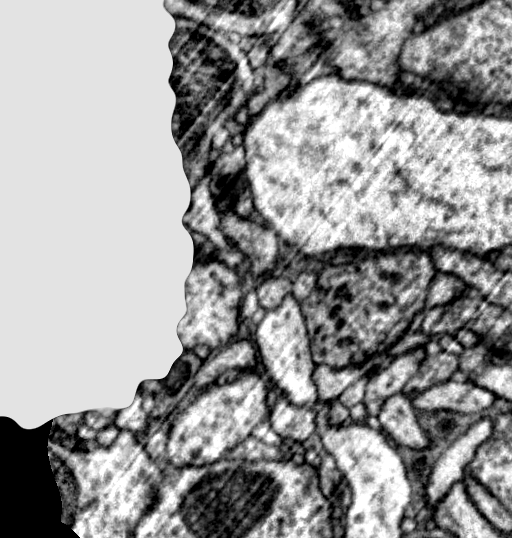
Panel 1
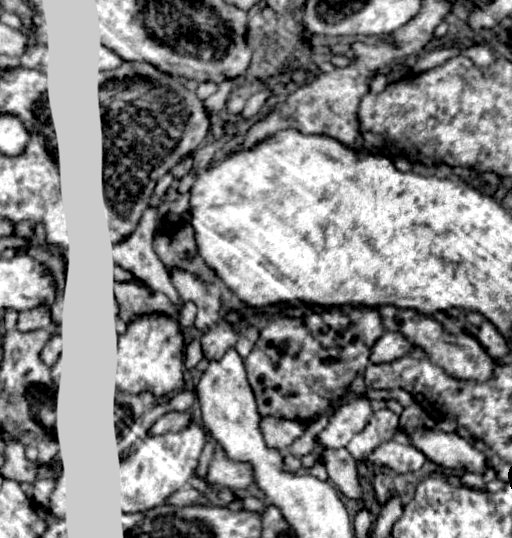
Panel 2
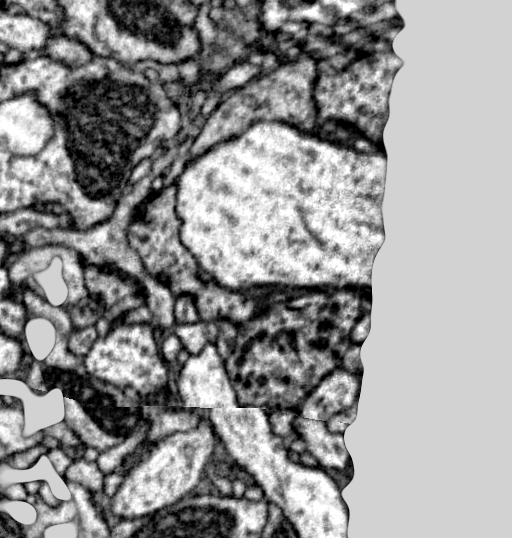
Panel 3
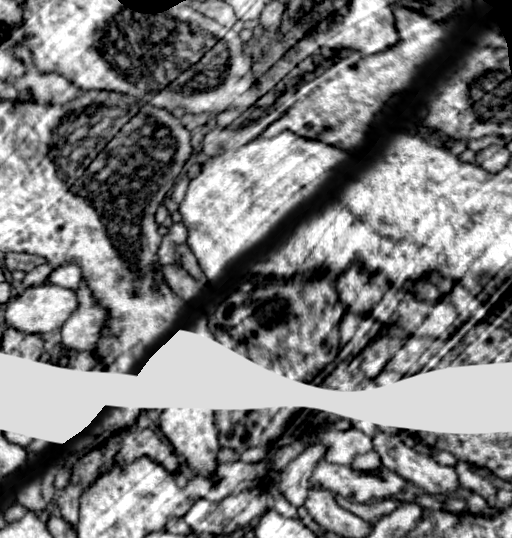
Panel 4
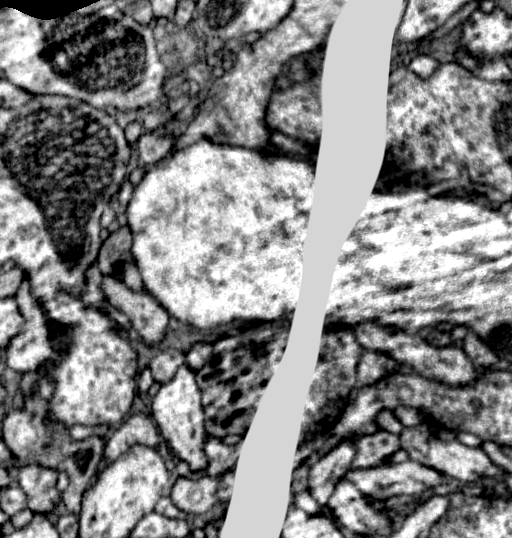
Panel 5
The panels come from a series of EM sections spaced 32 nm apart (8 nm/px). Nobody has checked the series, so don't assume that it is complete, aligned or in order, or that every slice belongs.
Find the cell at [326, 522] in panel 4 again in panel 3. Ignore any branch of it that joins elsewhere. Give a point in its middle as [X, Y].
[331, 451]

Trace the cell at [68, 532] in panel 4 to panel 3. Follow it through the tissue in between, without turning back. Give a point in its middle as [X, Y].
[112, 484]

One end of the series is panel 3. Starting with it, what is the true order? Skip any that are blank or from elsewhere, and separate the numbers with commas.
3, 2, 1, 5, 4

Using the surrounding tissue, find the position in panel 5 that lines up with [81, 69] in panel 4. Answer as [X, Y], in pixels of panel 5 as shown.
[27, 76]

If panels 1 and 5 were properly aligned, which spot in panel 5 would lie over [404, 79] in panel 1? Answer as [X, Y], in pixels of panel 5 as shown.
[274, 142]

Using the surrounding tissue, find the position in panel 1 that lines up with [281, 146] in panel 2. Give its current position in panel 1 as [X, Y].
[322, 93]

